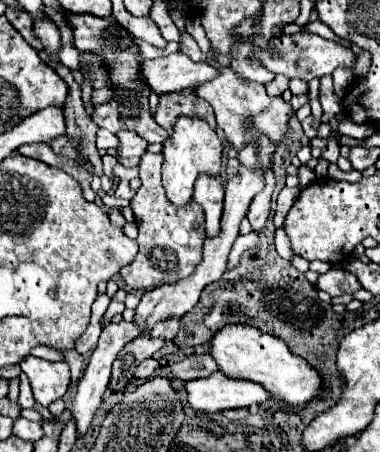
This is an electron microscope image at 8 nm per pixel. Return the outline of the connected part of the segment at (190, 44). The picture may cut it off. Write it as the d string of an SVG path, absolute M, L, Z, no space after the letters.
M182 33L182 43L180 43L180 51L182 53L186 53L192 61L210 61L212 65L214 65L214 61L212 61L212 55L204 55L200 49L198 49L198 45L196 45L196 41L188 35L188 33Z

